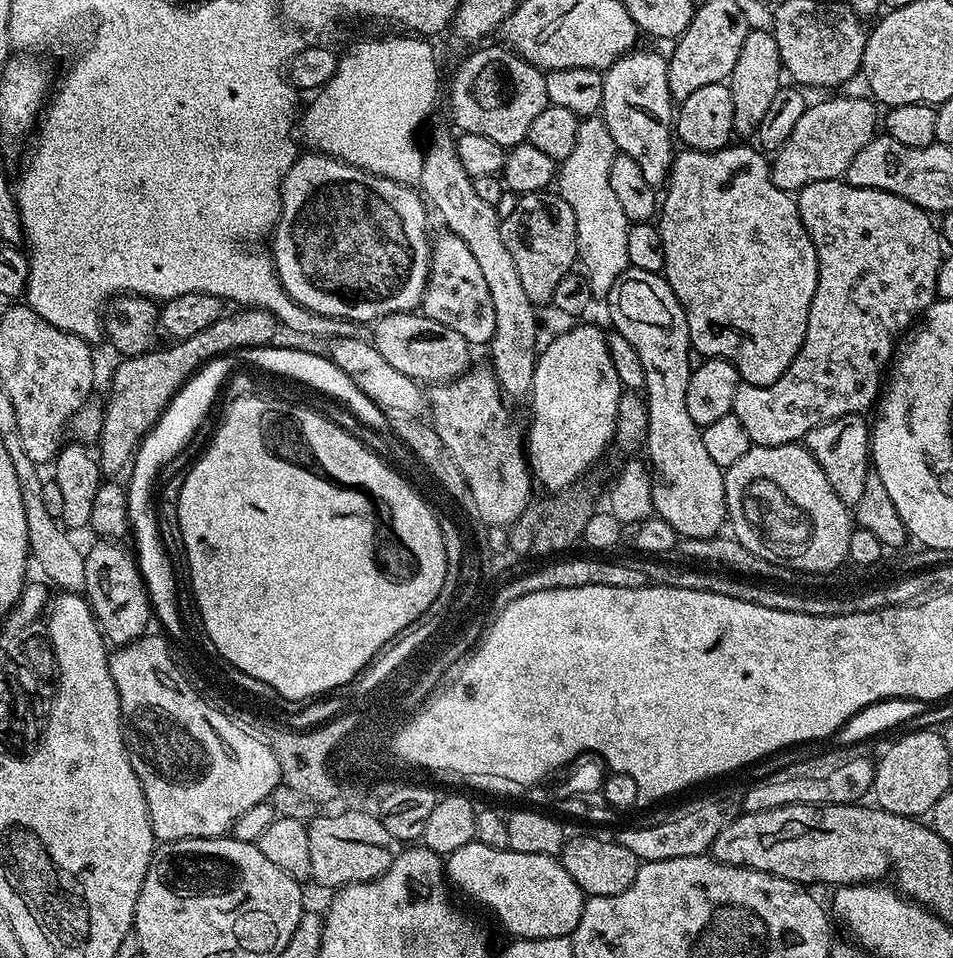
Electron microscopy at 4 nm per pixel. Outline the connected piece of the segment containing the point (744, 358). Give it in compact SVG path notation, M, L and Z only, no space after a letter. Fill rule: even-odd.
M744 142L738 144L719 148L717 152L699 152L693 148L677 151L668 175L667 185L662 192L662 203L658 208L658 227L662 234L662 250L664 251L662 275L674 290L674 294L686 314L688 343L691 351L696 354L701 352L699 355L704 358L728 360L738 370L743 383L770 386L774 382L778 382L778 378L782 378L782 374L786 374L790 362L794 362L794 358L806 338L810 302L814 302L814 290L818 286L818 258L814 250L814 242L800 217L793 193L783 192L772 181L769 157L759 147L747 148L744 145L747 143Z

